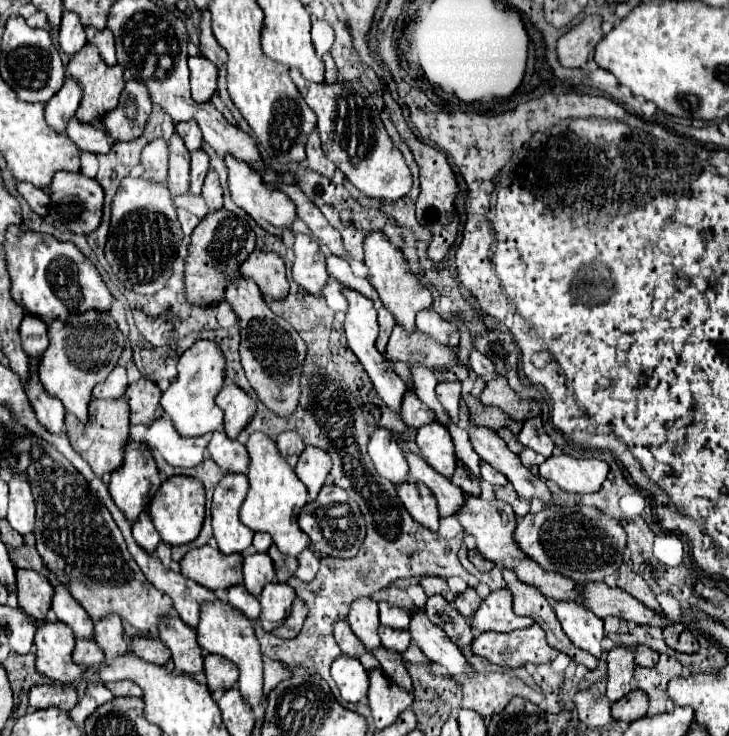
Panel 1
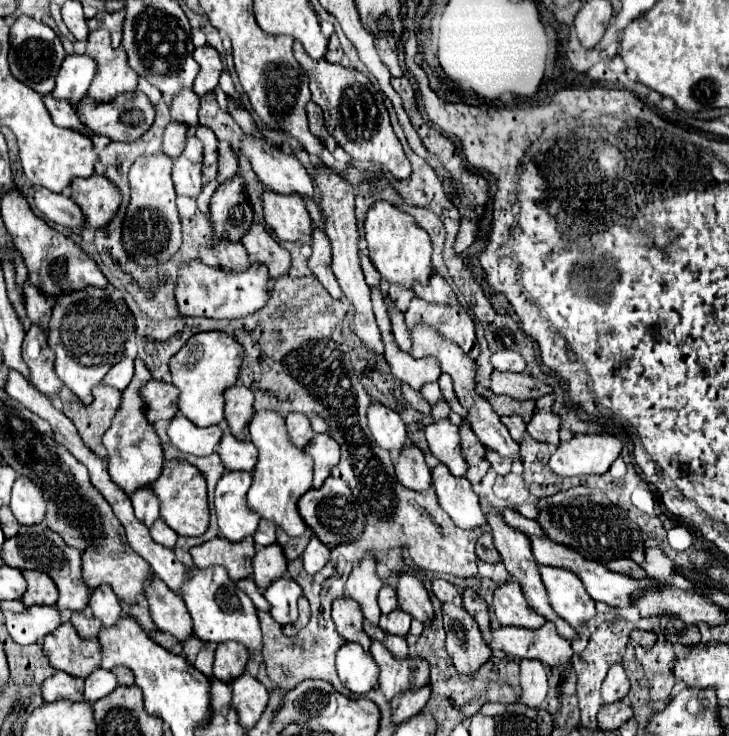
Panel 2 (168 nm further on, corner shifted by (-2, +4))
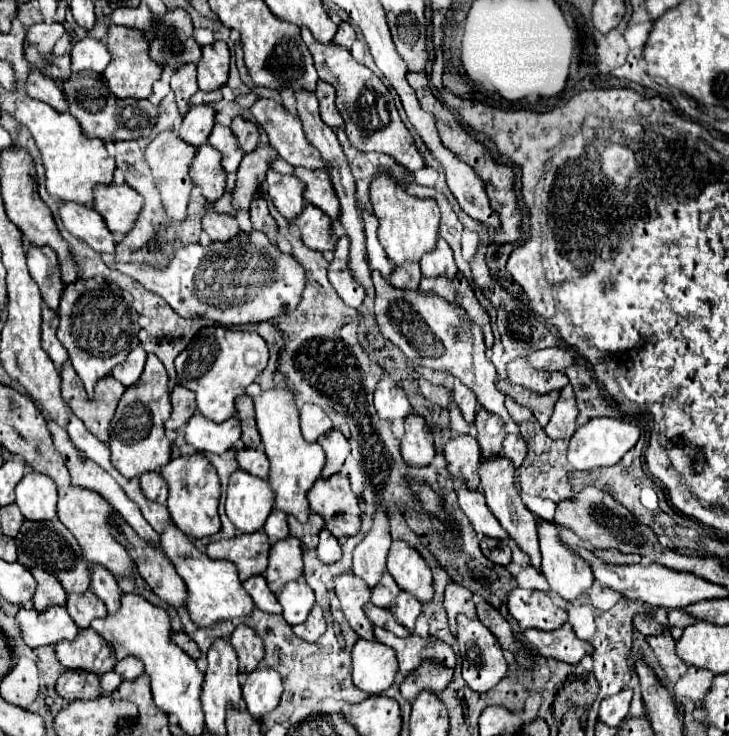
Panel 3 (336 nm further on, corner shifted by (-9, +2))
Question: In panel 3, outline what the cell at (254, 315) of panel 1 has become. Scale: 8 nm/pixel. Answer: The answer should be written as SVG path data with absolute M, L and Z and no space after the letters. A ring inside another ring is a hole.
M209 212L203 218L203 230L211 236L213 242L229 242L231 238L235 238L235 234L241 232L241 228L233 216L217 214L217 212Z

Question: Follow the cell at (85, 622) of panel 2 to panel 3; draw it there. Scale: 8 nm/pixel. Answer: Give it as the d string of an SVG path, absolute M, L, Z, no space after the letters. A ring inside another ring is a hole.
M91 590L85 594L69 594L67 612L79 628L87 628L91 620L107 616L107 608Z

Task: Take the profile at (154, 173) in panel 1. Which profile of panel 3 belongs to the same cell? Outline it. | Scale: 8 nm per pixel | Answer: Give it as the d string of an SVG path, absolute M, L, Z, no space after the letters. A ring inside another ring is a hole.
M209 104L203 106L195 106L191 108L181 122L179 128L179 136L183 138L183 142L187 142L189 146L201 146L207 142L211 130L215 124L215 112Z

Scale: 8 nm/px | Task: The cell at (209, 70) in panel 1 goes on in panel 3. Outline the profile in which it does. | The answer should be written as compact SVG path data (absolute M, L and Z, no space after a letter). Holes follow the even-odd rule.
M225 42L203 46L203 56L197 66L197 86L203 92L213 92L225 86L229 78L229 48Z

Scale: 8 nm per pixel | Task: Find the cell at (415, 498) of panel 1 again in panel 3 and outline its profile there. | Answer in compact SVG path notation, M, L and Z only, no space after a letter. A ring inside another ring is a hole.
M415 414L407 416L405 436L401 440L401 456L409 466L425 468L431 464L435 456L433 436L421 416L415 416Z

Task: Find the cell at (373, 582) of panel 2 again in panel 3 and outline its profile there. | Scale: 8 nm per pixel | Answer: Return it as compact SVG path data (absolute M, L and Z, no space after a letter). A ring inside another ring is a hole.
M377 512L371 532L353 550L353 574L373 588L383 572L387 572L387 554L391 546L389 522L385 512Z

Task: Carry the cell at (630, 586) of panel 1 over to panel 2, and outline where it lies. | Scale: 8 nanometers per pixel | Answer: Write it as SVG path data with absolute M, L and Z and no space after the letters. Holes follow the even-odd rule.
M616 558L616 560L610 560L606 566L608 566L610 570L614 570L614 572L620 572L620 574L626 574L626 576L646 578L646 572L644 572L634 560L628 560L628 558Z

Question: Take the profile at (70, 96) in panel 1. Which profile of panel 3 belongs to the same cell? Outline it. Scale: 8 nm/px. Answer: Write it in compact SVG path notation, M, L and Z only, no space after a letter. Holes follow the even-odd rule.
M85 38L73 44L71 50L71 70L73 72L93 72L101 76L101 72L111 62L111 54L107 52L105 44L93 38Z

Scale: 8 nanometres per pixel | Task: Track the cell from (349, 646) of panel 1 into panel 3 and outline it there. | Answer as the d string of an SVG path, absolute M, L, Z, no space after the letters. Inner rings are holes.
M351 572L339 574L335 578L335 594L341 602L341 610L349 622L349 626L363 640L373 640L373 624L363 612L363 606L371 600L371 590Z

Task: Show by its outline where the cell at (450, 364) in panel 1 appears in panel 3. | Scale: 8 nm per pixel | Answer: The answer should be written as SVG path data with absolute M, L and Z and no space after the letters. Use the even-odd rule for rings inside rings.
M457 274L457 278L451 282L443 276L437 278L423 278L421 280L421 294L435 294L447 302L455 302L459 304L467 316L471 318L471 322L475 322L477 326L481 326L483 336L485 336L485 346L491 348L493 346L493 334L491 334L491 324L489 324L489 314L479 306L469 282Z

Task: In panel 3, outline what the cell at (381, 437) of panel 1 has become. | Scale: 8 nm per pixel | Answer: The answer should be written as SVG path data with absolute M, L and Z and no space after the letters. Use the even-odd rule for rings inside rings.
M385 374L375 388L375 410L381 420L393 422L397 418L405 420L411 414L411 404L405 392L393 384L393 380Z

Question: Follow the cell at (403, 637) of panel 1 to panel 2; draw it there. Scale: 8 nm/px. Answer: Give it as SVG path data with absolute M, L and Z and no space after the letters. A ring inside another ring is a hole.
M396 608L390 614L380 616L380 628L384 632L392 632L396 636L406 636L410 630L410 622L412 622L412 616L400 608Z

